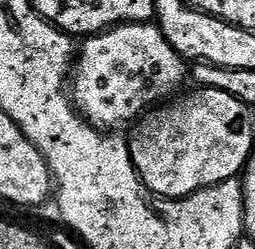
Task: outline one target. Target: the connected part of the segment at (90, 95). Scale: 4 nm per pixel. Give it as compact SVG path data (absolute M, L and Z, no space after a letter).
M154 22L149 23L125 23L118 27L111 28L110 31L100 31L98 35L92 35L86 40L87 43L83 48L78 48L77 58L73 63L73 83L75 79L75 95L73 91L73 102L80 115L89 123L94 123L103 129L123 129L128 125L134 124L148 109L154 108L156 105L162 104L164 101L172 98L171 94L182 85L188 82L189 67L179 54L173 49L173 45L169 45L169 41L165 41L165 37L161 33L161 29Z

